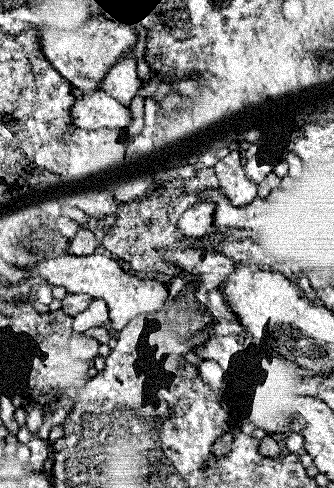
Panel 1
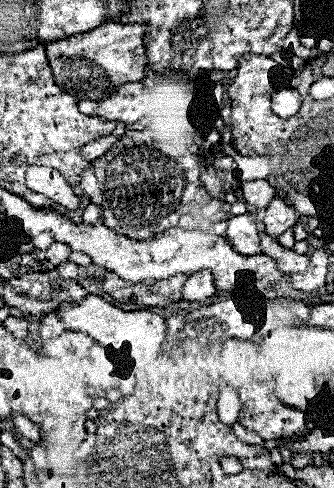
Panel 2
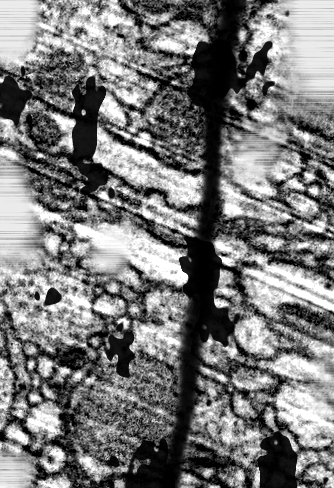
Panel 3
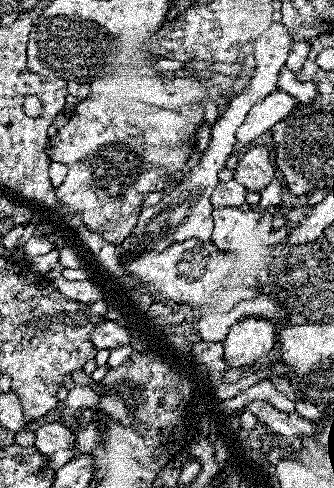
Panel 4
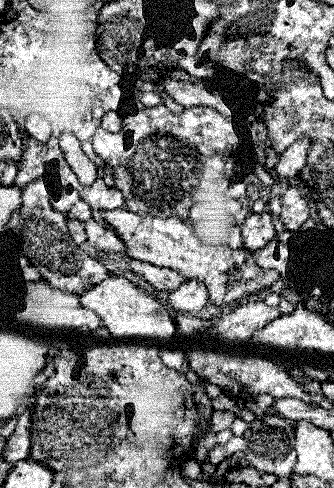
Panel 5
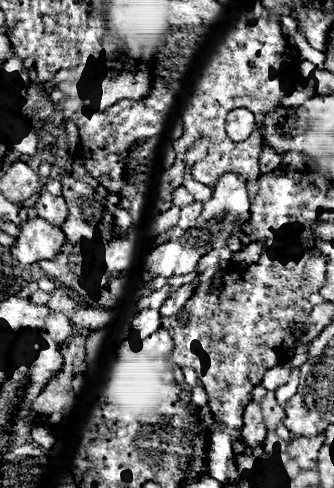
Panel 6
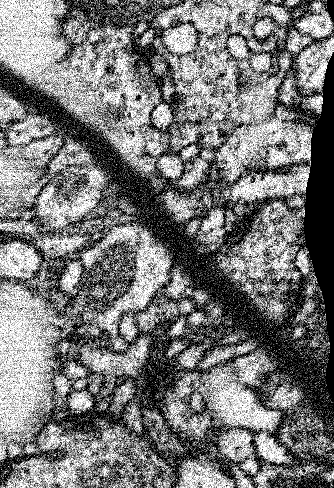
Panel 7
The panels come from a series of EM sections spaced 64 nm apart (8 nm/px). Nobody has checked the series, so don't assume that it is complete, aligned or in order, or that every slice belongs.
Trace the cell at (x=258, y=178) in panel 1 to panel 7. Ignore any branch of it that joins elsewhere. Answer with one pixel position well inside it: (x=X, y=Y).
(x=7, y=107)

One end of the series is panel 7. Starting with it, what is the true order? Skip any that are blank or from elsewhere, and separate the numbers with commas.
7, 4, 6, 5, 2, 3, 1

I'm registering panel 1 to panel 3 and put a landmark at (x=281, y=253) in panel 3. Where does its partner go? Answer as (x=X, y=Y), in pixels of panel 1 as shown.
(x=272, y=267)

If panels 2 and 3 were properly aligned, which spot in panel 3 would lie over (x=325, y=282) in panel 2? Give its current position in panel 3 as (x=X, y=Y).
(x=331, y=228)

